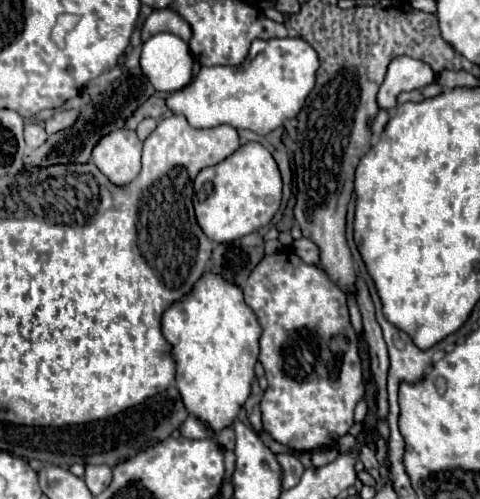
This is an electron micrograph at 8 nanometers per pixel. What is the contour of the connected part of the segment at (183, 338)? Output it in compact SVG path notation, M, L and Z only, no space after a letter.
M207 274L195 284L189 296L175 302L163 314L161 328L165 340L171 344L171 356L177 364L175 384L187 412L205 422L215 434L231 426L251 394L261 336L261 326L243 302L241 288L217 274Z

